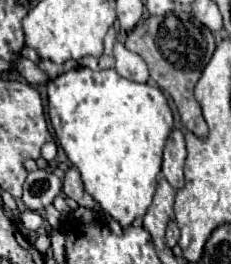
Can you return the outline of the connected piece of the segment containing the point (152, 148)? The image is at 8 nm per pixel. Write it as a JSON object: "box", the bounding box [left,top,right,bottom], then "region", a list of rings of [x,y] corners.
{"box":[48,67,174,227],"region":[[[78,67],[48,81],[48,109],[56,139],[70,163],[80,171],[86,193],[90,193],[102,211],[122,227],[132,225],[136,217],[144,217],[156,191],[162,149],[174,123],[164,93],[148,83],[126,81],[118,77],[114,69],[92,71],[88,67]]]}

